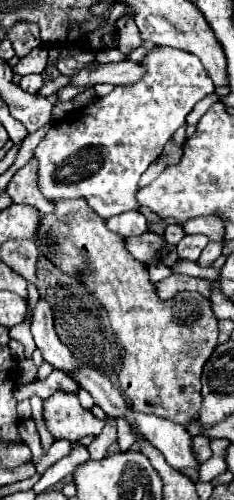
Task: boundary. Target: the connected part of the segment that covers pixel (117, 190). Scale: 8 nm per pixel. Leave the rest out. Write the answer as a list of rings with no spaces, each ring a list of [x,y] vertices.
[[[160,47],[158,51],[150,51],[142,65],[146,67],[146,75],[138,83],[116,87],[110,95],[96,97],[90,105],[72,111],[66,119],[56,123],[34,149],[34,159],[38,161],[38,187],[48,201],[56,203],[62,199],[82,197],[102,219],[110,219],[138,207],[136,191],[140,189],[138,181],[142,173],[160,157],[172,133],[186,123],[186,115],[192,107],[206,95],[214,93],[208,73],[204,71],[200,59],[192,53]]]

